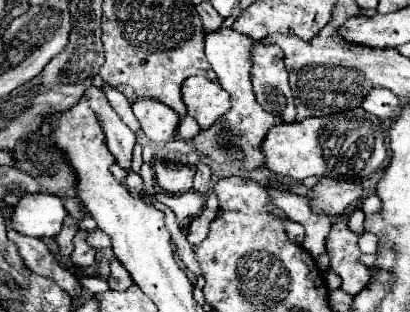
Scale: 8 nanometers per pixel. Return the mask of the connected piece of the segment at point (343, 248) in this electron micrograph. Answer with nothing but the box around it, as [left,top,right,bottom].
[320,214,372,294]

